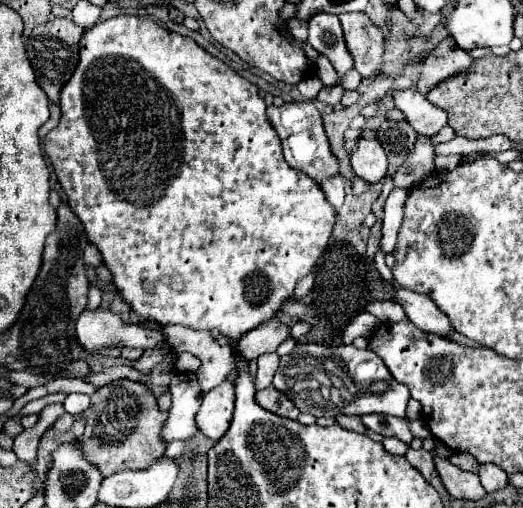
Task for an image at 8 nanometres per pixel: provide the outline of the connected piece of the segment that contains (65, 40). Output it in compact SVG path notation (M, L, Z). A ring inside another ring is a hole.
M53 19L45 25L39 25L31 31L27 39L27 53L31 67L35 71L35 79L39 87L47 93L51 103L59 103L59 93L63 85L71 79L77 63L79 63L79 39L83 35L83 27L73 23L71 19Z

